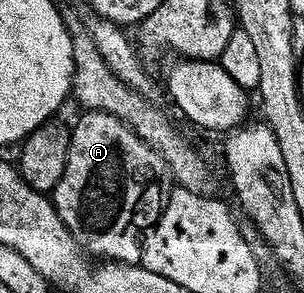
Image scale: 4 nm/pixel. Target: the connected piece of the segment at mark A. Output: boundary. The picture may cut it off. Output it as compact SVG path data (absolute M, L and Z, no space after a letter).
M108 112L82 113L76 124L70 125L69 158L65 158L65 174L50 193L57 214L60 215L80 247L95 258L114 258L126 264L138 265L143 258L145 234L155 227L163 213L165 193L172 187L171 168L153 146L146 144L135 129Z

